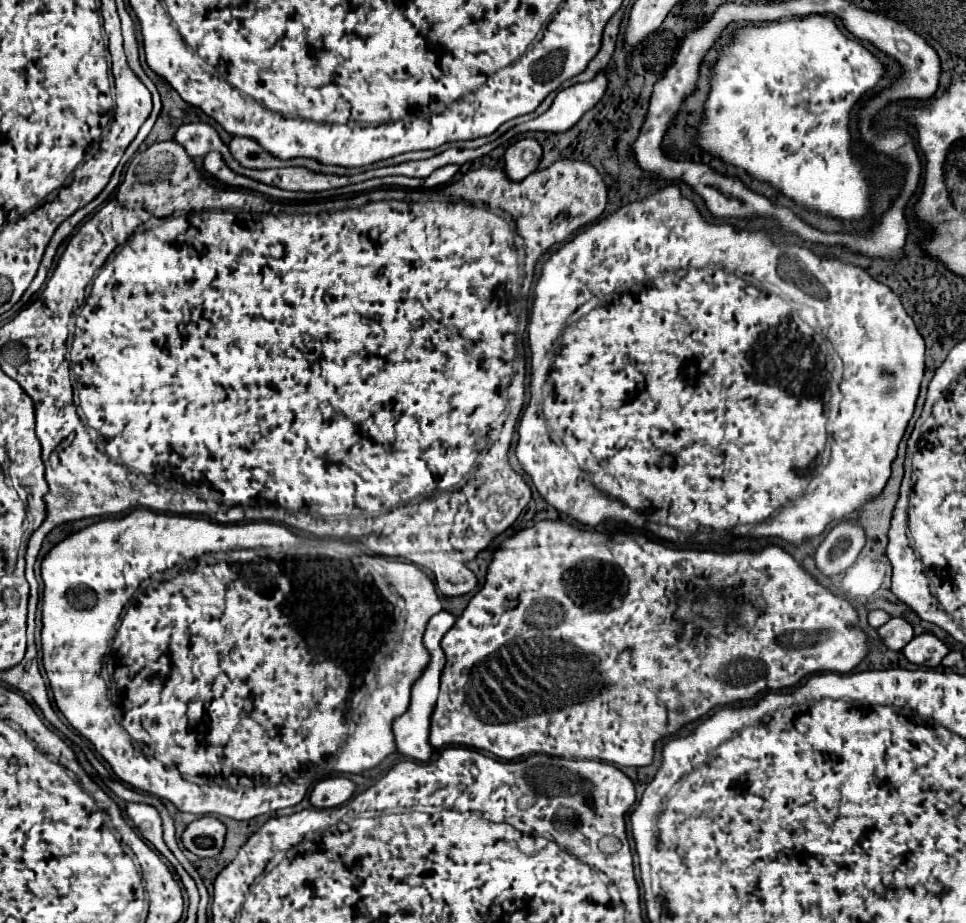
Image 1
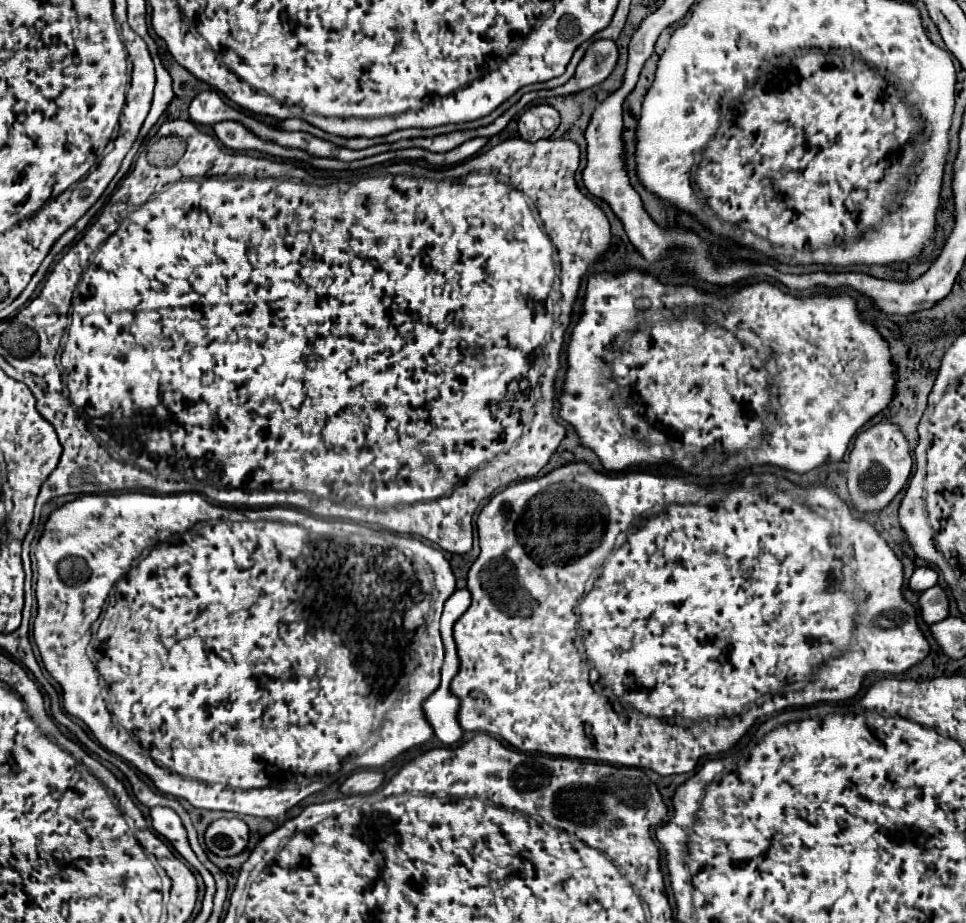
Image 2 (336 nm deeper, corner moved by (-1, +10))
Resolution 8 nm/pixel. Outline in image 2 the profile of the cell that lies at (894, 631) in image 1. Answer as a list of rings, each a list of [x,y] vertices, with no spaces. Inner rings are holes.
[[[933,586],[933,588],[925,590],[919,598],[919,606],[921,606],[923,620],[927,624],[941,622],[943,618],[949,616],[949,598],[947,598],[943,586]]]

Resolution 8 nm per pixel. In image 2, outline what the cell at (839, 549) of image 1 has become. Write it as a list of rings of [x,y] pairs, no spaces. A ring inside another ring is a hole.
[[[889,420],[877,422],[869,426],[867,430],[859,432],[855,438],[855,446],[849,454],[849,494],[851,502],[859,512],[873,512],[883,510],[891,498],[905,486],[909,474],[911,474],[911,454],[909,454],[909,442],[905,434]]]

